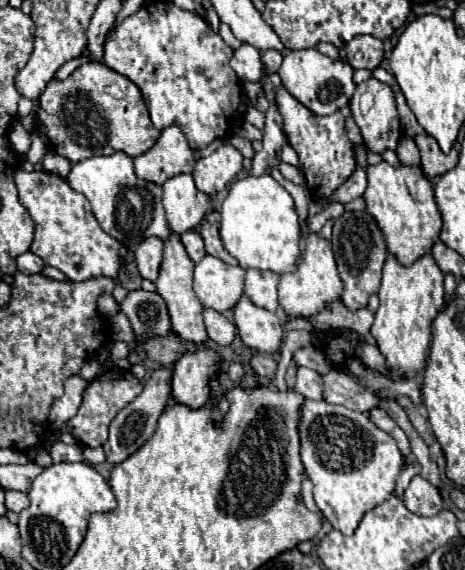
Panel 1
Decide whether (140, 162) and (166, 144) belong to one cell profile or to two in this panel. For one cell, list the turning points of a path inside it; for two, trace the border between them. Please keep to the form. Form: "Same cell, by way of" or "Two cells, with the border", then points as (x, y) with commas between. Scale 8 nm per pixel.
Same cell, by way of (156, 158)

